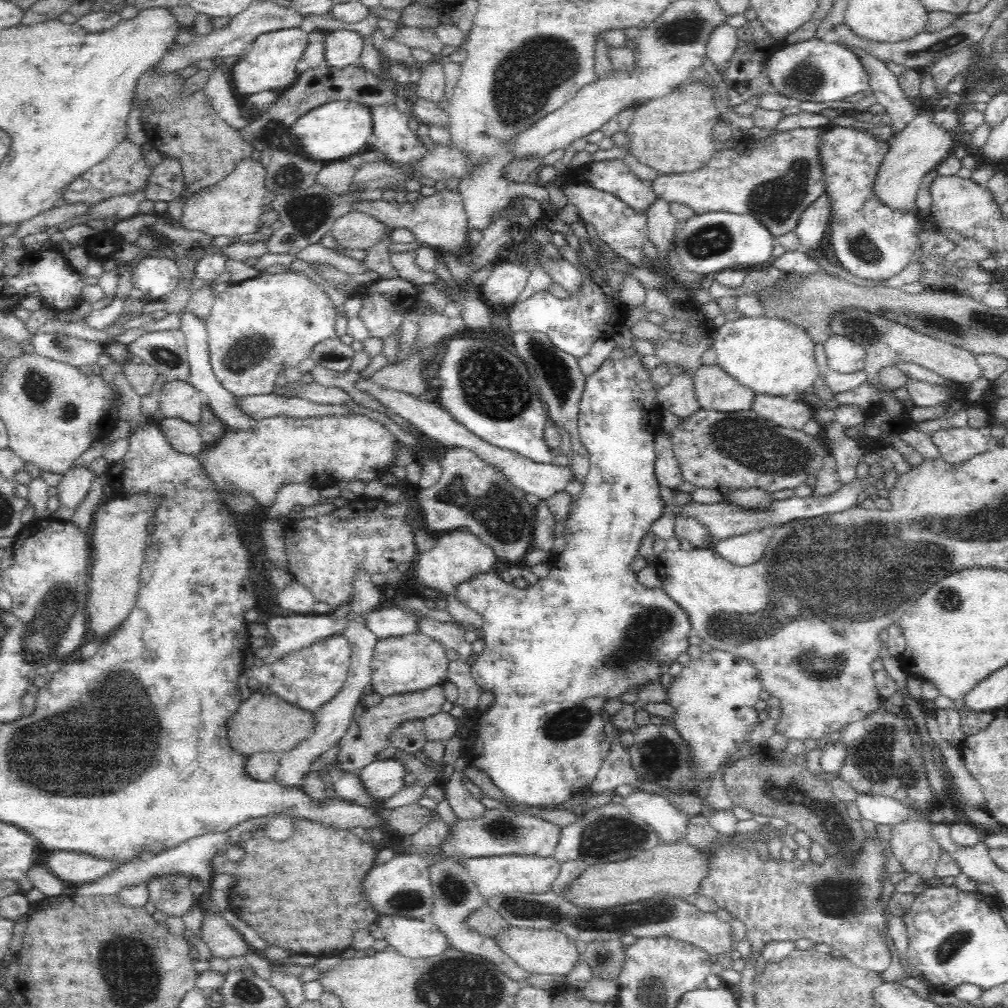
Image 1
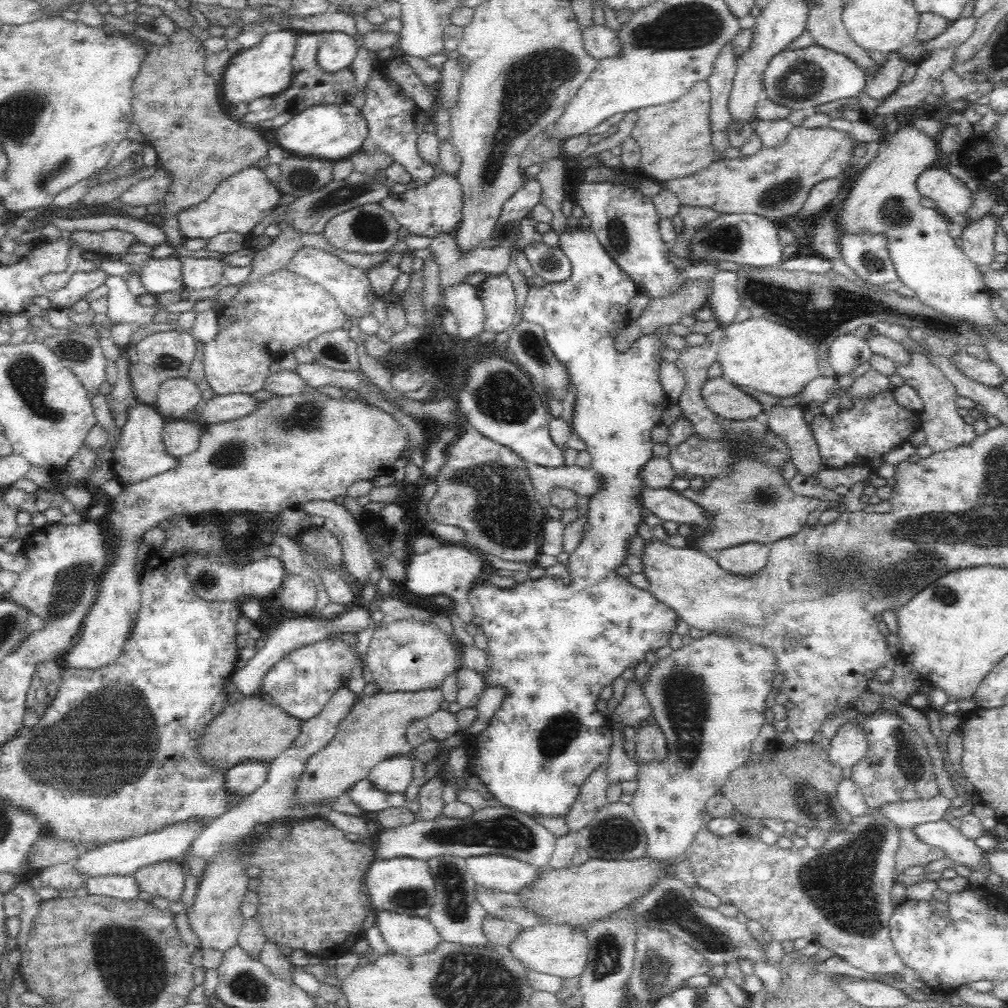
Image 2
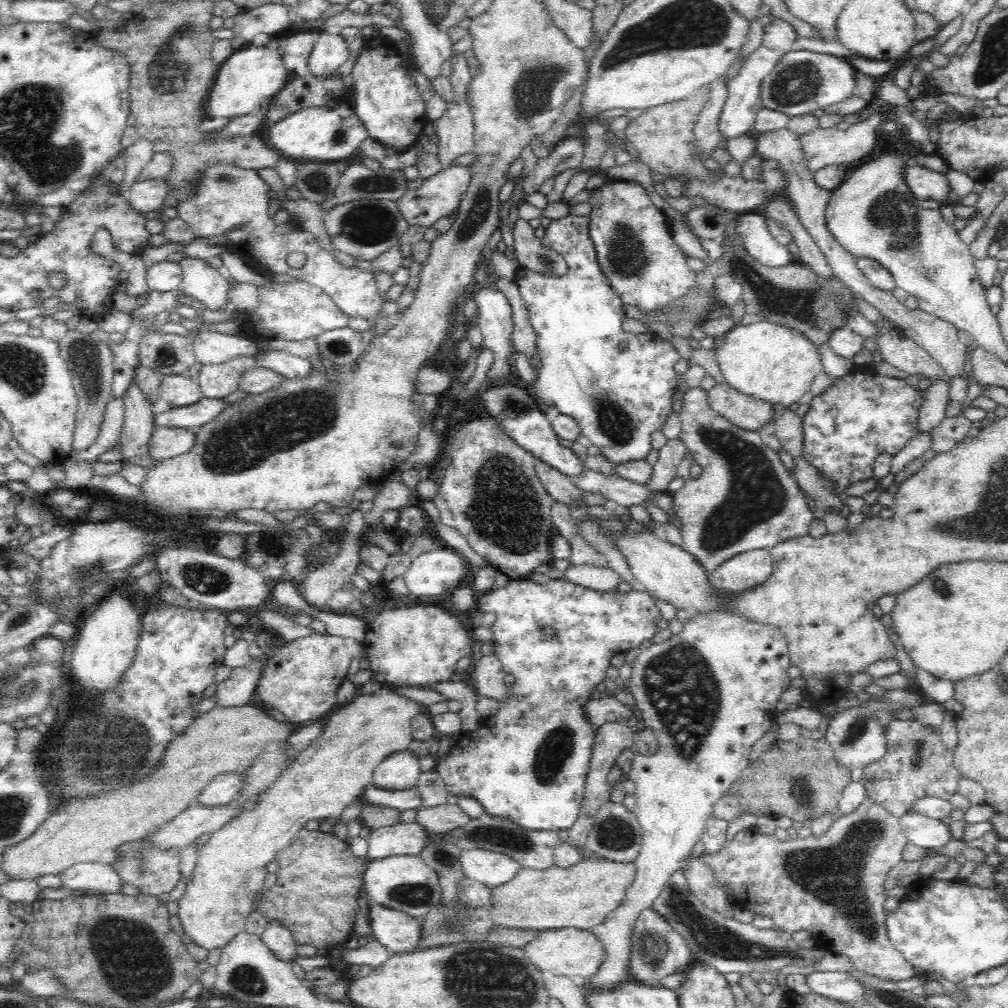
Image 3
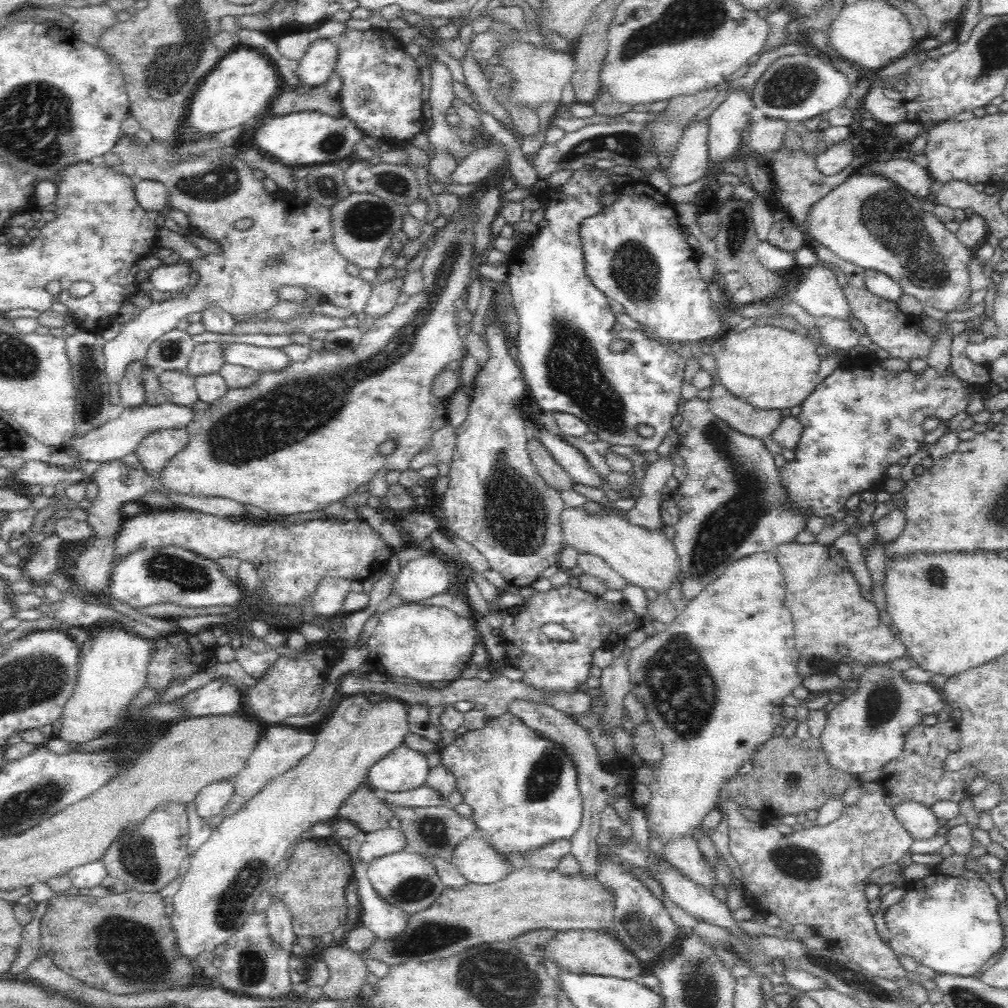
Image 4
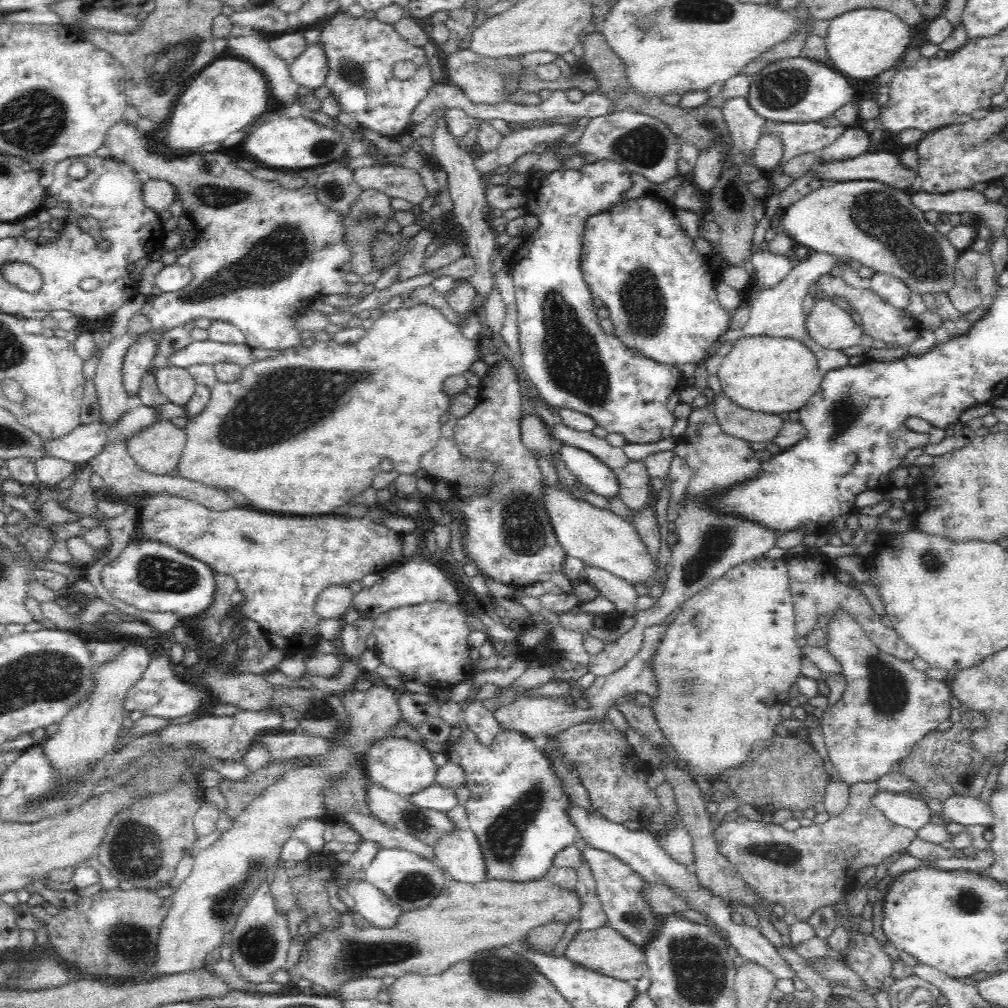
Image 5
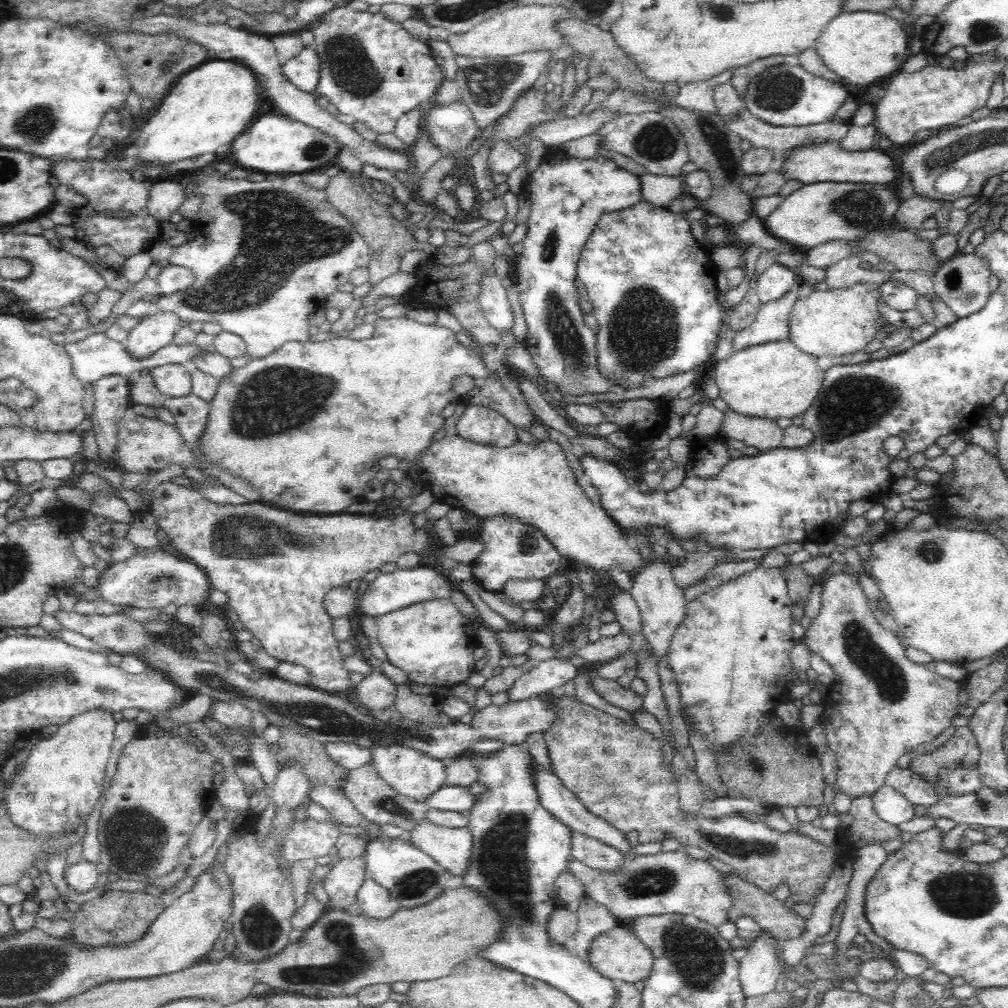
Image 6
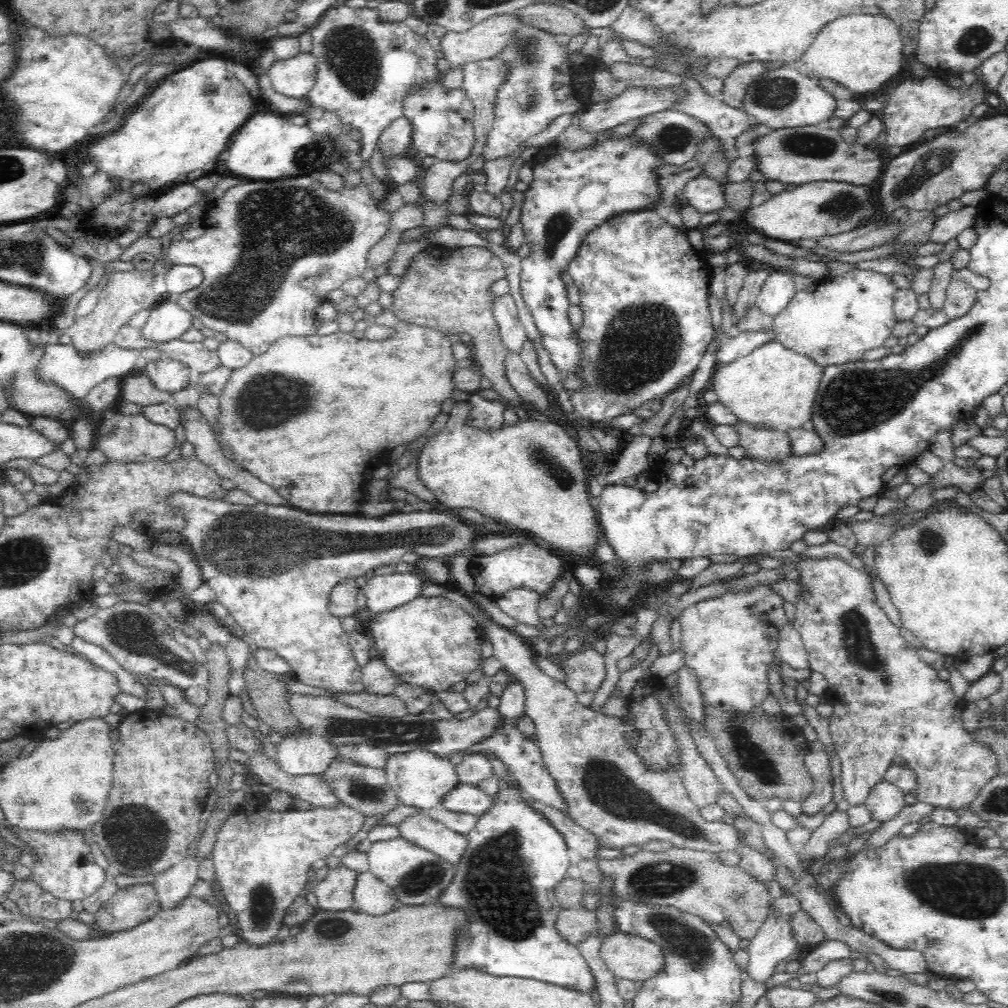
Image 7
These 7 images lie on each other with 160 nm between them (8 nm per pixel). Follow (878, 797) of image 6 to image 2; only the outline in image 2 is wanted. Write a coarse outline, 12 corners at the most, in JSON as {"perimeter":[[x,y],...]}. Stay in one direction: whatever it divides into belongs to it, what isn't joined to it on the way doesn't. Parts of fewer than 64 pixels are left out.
{"perimeter":[[948,821],[913,827],[955,865],[993,872],[986,851]]}

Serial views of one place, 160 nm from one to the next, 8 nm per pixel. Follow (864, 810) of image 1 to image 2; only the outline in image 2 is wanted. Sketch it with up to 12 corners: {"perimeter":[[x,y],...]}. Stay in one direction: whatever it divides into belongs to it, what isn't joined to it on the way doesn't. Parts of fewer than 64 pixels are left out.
{"perimeter":[[950,799],[884,803],[874,809],[898,828],[942,819]]}

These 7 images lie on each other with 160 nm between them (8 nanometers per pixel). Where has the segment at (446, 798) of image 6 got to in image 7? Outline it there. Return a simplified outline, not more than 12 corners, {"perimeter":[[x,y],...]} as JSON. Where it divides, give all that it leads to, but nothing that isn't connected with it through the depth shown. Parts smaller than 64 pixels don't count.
{"perimeter":[[458,784],[442,800],[446,810],[480,817],[494,798]]}

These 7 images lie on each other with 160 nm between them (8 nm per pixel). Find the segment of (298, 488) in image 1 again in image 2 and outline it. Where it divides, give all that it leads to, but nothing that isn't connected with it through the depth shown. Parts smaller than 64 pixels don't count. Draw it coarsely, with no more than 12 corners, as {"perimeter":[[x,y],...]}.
{"perimeter":[[310,500],[298,508],[324,518],[342,544],[344,572],[362,590],[377,564],[357,519],[343,505]]}

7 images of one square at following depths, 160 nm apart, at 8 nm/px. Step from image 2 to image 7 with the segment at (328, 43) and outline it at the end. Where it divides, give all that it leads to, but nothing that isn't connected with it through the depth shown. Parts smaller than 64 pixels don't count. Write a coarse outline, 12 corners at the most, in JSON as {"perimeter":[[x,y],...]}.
{"perimeter":[[306,52],[276,61],[267,83],[284,96],[307,96],[316,58]]}

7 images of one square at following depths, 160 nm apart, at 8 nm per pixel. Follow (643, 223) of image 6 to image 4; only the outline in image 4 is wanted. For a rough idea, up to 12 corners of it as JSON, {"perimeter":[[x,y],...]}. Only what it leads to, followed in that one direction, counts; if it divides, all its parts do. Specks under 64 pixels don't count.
{"perimeter":[[644,181],[584,219],[594,287],[672,342],[724,335],[674,205]]}

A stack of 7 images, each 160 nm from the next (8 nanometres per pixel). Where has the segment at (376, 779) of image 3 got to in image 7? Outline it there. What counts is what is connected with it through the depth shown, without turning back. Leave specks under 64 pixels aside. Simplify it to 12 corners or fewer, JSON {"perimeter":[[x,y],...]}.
{"perimeter":[[418,748],[383,770],[399,801],[422,809],[458,785],[452,762]]}

